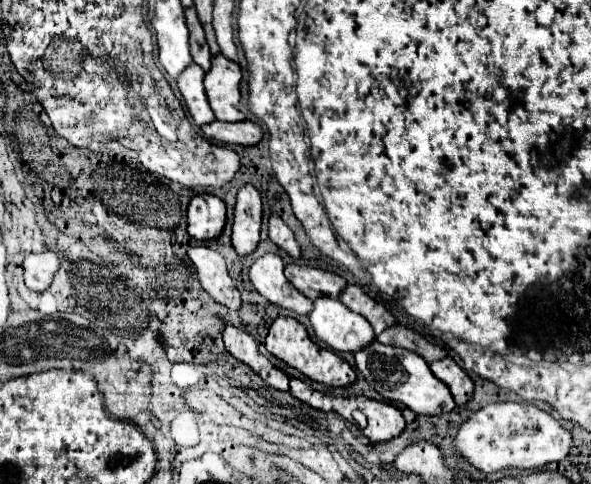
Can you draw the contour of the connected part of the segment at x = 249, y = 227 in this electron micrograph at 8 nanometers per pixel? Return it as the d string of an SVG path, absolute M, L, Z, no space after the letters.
M245 183L237 193L235 203L235 221L231 243L239 255L251 253L259 243L261 231L261 195L251 185Z

